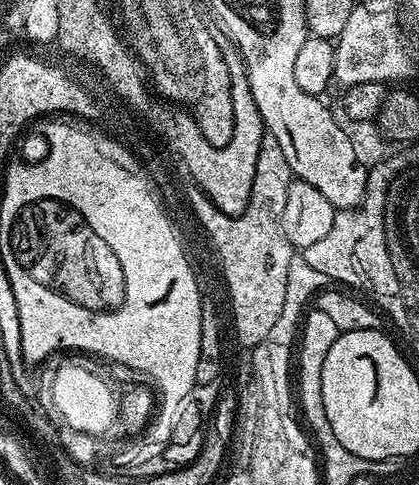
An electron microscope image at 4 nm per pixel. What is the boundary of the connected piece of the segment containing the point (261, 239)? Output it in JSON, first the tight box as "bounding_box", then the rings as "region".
{"bounding_box":[206,134,296,348],"region":[[[263,134],[260,157],[256,161],[256,181],[252,181],[250,208],[242,215],[225,215],[214,210],[214,223],[206,221],[213,232],[219,251],[226,262],[226,275],[234,294],[238,331],[241,339],[255,348],[270,338],[272,325],[284,309],[284,292],[288,290],[288,261],[296,254],[288,237],[282,232],[284,201],[288,201],[288,185],[292,181],[288,157],[274,135]]]}

